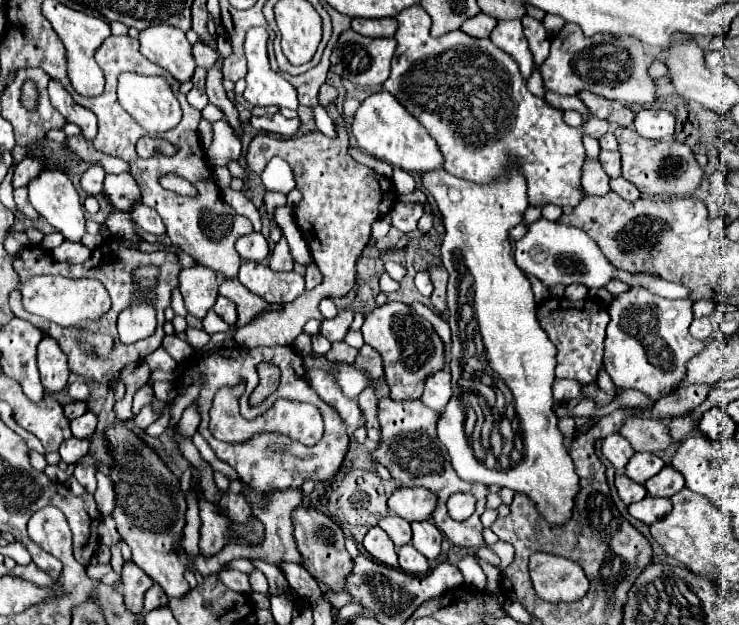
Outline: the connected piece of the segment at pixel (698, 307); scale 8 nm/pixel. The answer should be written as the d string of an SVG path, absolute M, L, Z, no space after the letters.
M700 300L693 304L694 318L709 316L715 309L715 303L710 300Z

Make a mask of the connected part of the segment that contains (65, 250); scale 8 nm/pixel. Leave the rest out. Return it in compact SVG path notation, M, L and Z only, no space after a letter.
M62 242L58 248L54 248L50 252L52 252L54 260L70 262L70 264L84 264L92 254L84 244L74 244L74 242Z

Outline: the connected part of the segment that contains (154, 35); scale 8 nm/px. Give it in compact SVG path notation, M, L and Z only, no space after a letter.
M150 26L139 33L138 39L140 52L160 68L168 70L178 82L192 78L196 68L190 52L192 44L182 30L172 26Z

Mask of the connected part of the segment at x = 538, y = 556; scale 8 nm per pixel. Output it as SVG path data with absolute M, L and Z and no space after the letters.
M544 552L532 554L530 578L536 594L552 604L574 602L588 590L588 580L580 566Z

